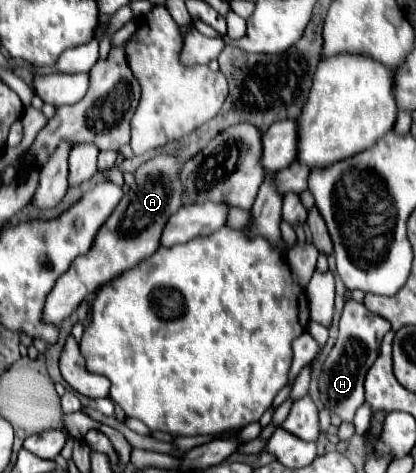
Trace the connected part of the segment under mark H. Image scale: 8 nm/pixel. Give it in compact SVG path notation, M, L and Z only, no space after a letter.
M347 300L341 320L339 320L339 336L329 352L329 356L323 362L323 372L319 378L319 392L321 398L325 398L325 404L335 412L343 422L353 422L353 416L357 408L365 402L363 398L363 380L365 372L377 358L381 340L381 334L387 334L391 330L391 324L383 316L375 316L371 310L365 308L363 302Z

